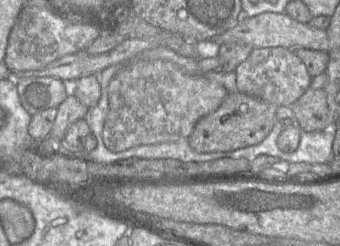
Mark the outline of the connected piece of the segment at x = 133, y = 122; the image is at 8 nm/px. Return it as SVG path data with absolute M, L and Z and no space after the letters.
M167 60L138 61L120 70L109 83L109 110L104 123L102 138L106 148L121 152L139 145L151 145L189 138L195 125L203 117L216 111L228 91L203 74L187 75Z

